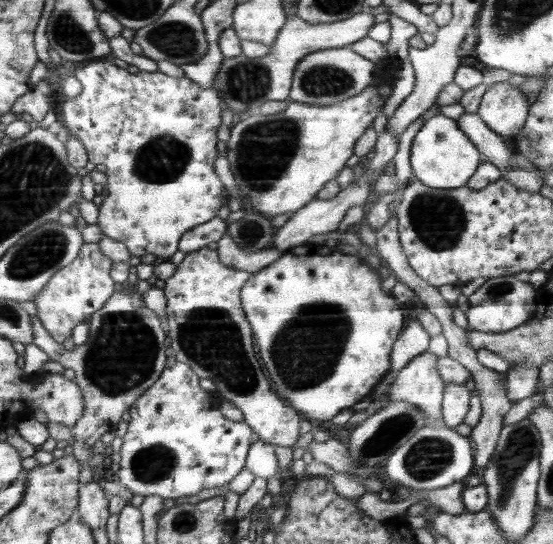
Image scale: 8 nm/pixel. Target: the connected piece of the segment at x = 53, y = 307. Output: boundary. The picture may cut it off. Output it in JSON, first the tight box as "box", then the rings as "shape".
{"box":[37,243,117,344],"shape":[[[100,243],[87,244],[79,258],[57,272],[52,283],[37,296],[38,317],[48,331],[61,343],[65,344],[73,336],[73,330],[99,312],[117,293],[117,282],[113,279],[112,270],[115,262],[107,256]]]}

